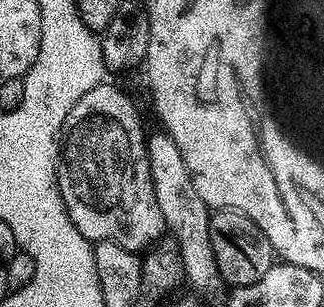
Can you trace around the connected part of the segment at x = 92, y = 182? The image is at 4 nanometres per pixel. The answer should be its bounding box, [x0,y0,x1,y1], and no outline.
[57,83,166,251]

